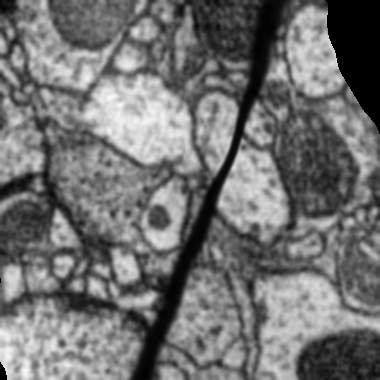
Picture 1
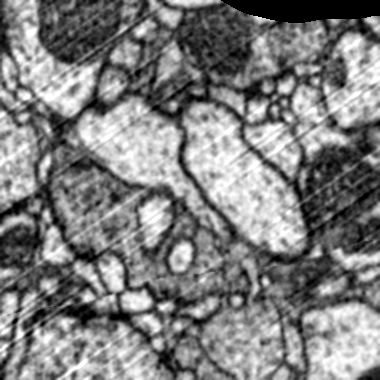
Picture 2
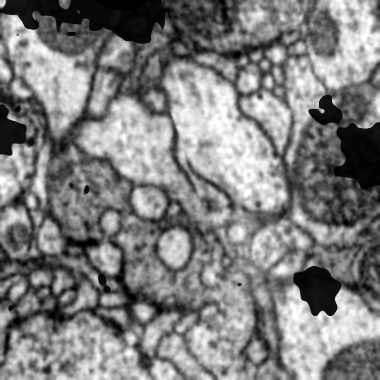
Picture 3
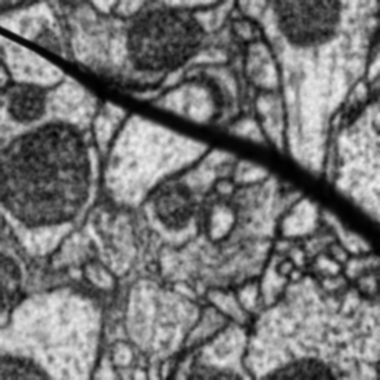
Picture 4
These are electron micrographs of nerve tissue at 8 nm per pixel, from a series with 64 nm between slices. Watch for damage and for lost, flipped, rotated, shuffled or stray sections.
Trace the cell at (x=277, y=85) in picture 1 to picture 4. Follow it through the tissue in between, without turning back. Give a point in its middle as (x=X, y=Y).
(x=36, y=162)

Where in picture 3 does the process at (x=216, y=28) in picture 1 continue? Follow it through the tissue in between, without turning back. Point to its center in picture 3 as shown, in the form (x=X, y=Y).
(x=218, y=16)

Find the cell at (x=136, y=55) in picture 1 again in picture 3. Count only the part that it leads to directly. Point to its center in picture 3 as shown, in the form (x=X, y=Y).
(x=106, y=84)

